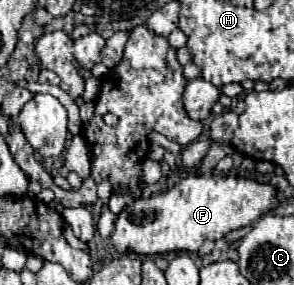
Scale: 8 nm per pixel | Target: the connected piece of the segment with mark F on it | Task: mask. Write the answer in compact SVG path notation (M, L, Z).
M227 174L187 176L171 190L149 198L139 198L133 206L127 206L117 216L111 242L117 252L133 250L143 256L197 252L203 240L219 240L231 230L249 226L273 206L277 206L277 196L275 188L269 184Z

